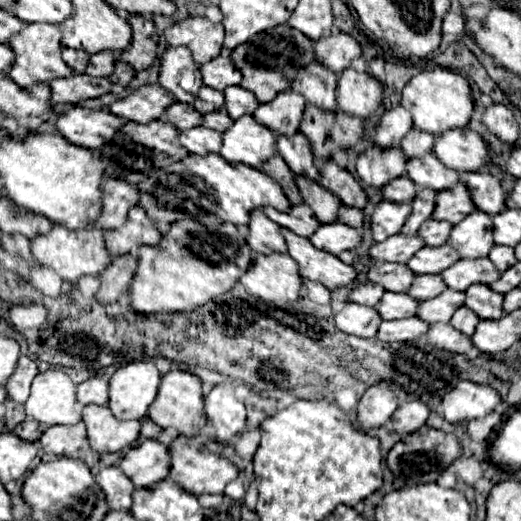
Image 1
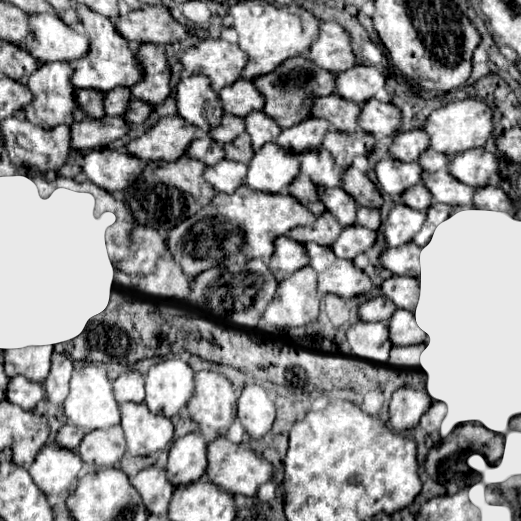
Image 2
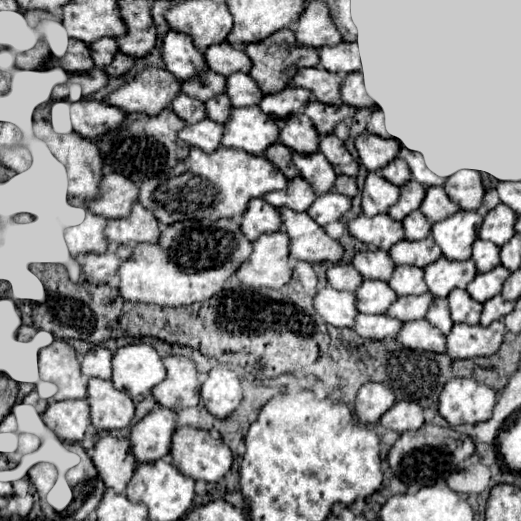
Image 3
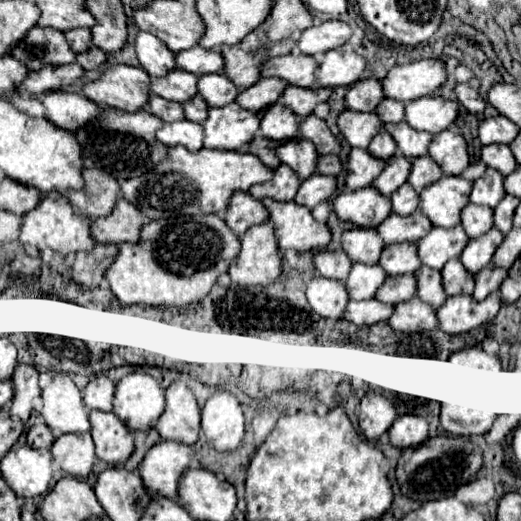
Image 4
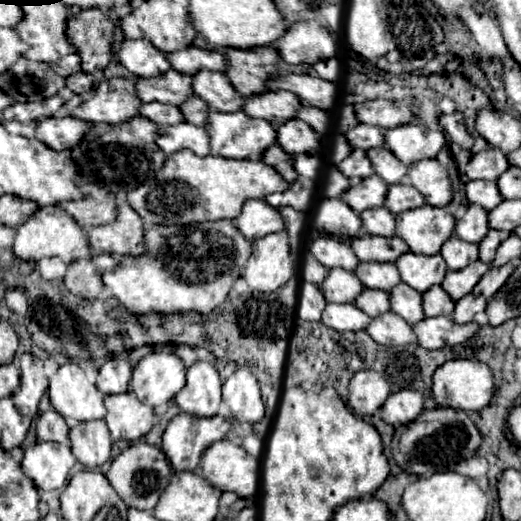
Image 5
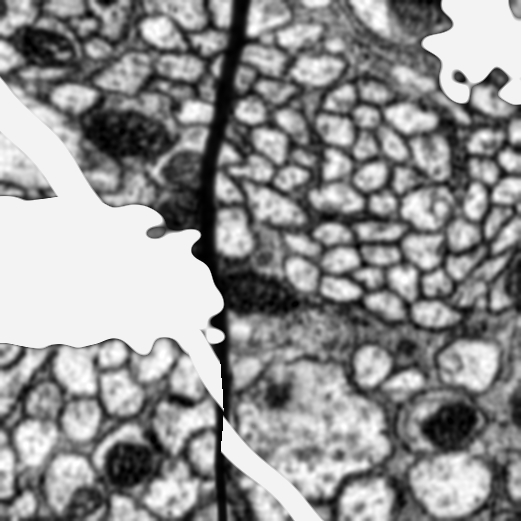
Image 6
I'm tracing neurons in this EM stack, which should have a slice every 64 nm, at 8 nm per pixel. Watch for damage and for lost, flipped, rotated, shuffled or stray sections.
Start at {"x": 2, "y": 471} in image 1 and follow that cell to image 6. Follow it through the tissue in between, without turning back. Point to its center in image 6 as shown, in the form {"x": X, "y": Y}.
{"x": 34, "y": 441}

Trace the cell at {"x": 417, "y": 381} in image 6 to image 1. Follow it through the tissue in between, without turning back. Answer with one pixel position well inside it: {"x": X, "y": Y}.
{"x": 410, "y": 418}

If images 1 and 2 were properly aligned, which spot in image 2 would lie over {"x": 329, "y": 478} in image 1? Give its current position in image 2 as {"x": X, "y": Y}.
{"x": 361, "y": 488}

